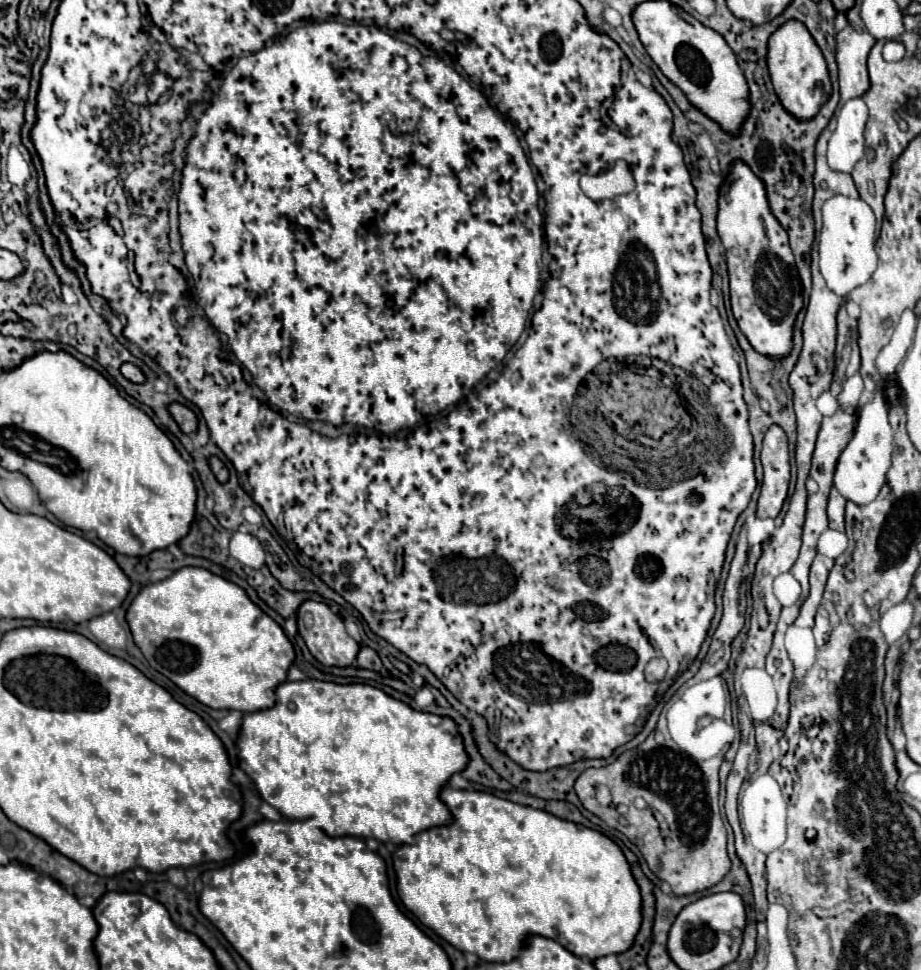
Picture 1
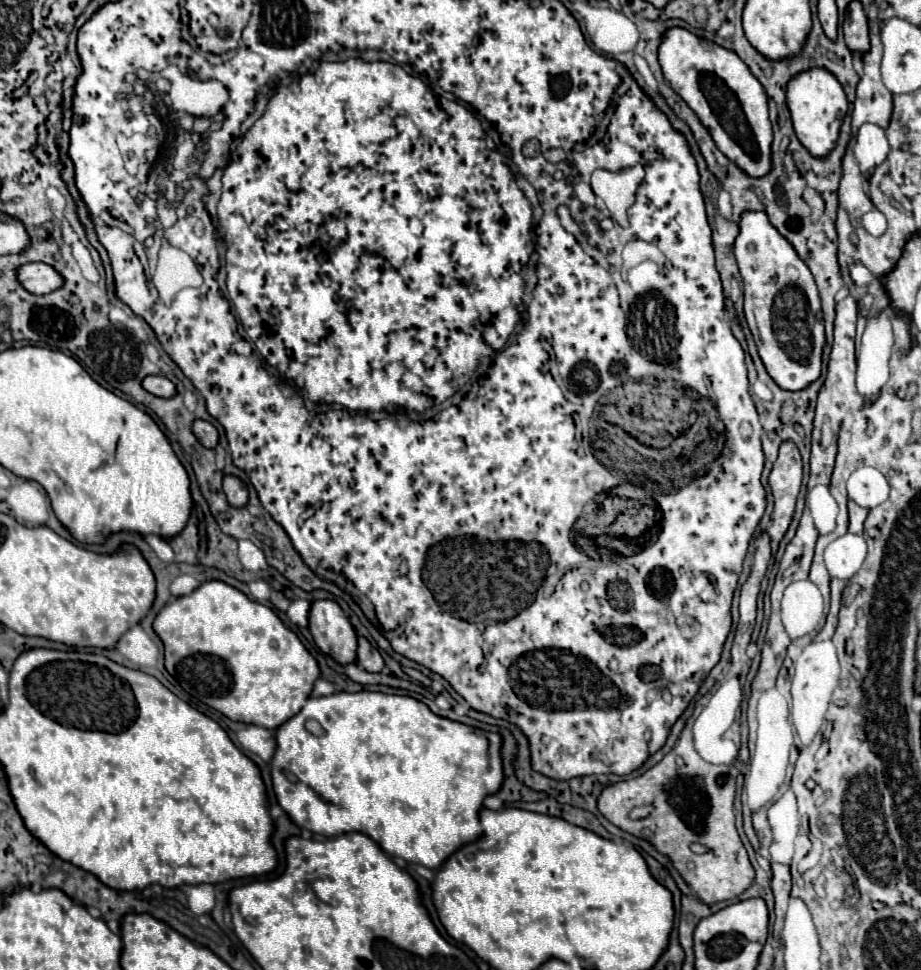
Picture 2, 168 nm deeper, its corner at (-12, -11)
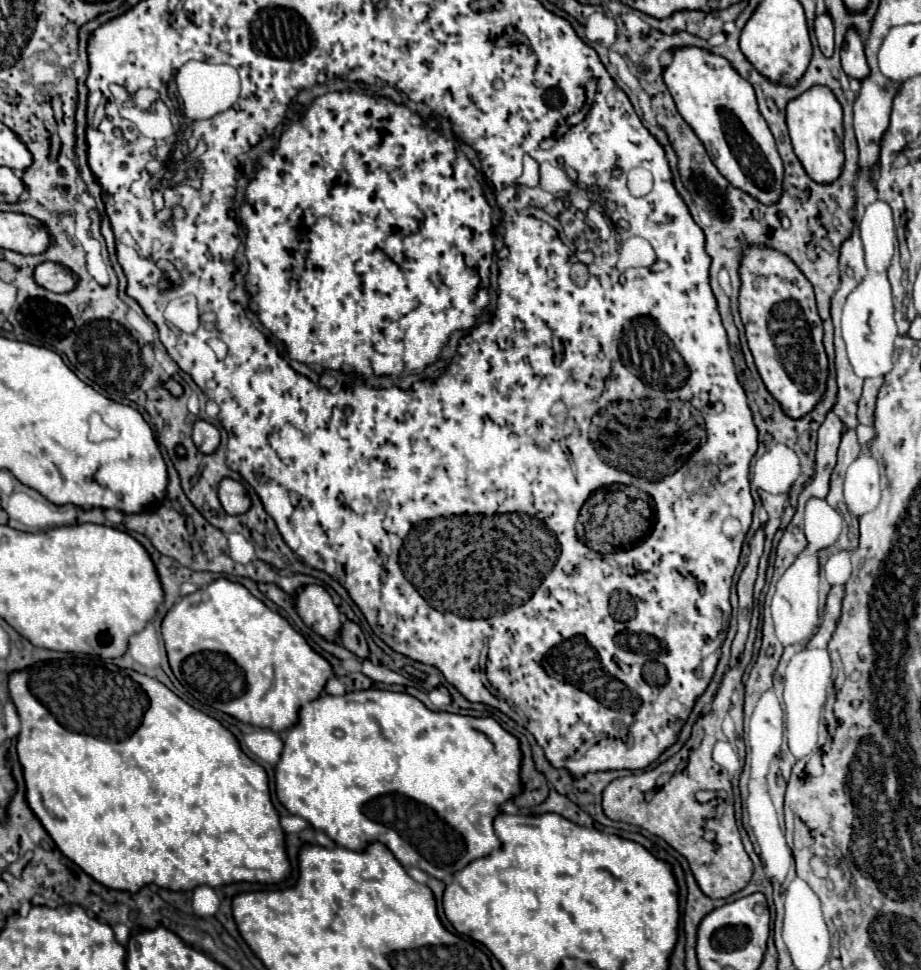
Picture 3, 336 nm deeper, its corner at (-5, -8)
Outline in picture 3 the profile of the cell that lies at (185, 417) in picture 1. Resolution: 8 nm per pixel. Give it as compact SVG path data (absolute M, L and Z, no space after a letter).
M196 420L192 440L202 454L212 454L220 444L220 432L214 424L210 424L206 420Z

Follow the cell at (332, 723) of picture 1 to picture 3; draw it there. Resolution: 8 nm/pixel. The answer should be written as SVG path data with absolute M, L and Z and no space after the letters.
M362 690L362 692L348 692L344 696L330 696L322 694L318 700L306 704L300 710L300 720L288 730L288 736L284 740L284 752L276 766L276 796L278 800L296 816L302 816L312 824L314 830L326 832L338 846L350 848L350 850L364 850L372 842L386 844L392 854L398 858L398 862L404 868L416 866L424 870L426 874L450 882L452 874L460 872L470 862L484 858L500 848L500 840L494 832L494 818L500 814L500 806L512 798L516 798L522 792L522 778L520 778L520 766L522 766L522 750L520 740L492 720L492 718L474 718L474 716L462 716L462 714L450 714L450 712L432 712L428 710L418 698L410 694L400 692L386 692L386 690Z

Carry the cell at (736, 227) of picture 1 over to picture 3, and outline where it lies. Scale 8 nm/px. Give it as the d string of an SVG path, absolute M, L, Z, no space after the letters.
M764 246L744 248L740 278L742 278L740 316L746 326L746 338L750 352L754 356L754 364L766 384L766 390L782 406L784 414L788 414L790 418L804 418L804 414L810 414L816 408L816 402L824 398L824 390L828 382L828 356L822 344L824 332L822 332L822 320L816 312L812 284L804 278L804 274L788 256Z

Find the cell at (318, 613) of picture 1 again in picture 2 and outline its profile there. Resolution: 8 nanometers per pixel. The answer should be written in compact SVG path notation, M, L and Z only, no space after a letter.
M315 601L309 611L309 631L317 647L341 665L357 661L357 635L335 601Z

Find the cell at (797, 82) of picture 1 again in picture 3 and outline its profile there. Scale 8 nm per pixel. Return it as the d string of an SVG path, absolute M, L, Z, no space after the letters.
M814 86L788 104L786 120L794 154L802 162L806 174L820 184L836 182L836 178L842 174L844 168L842 106L838 104L836 96L826 86Z

